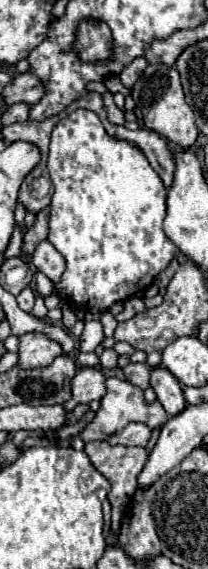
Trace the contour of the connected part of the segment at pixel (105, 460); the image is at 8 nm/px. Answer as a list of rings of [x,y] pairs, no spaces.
[[[88,442],[84,446],[84,452],[88,454],[90,462],[94,464],[94,468],[108,478],[110,482],[110,492],[108,492],[108,500],[112,504],[112,532],[120,532],[120,520],[132,500],[132,494],[136,492],[138,488],[138,474],[142,472],[146,460],[148,460],[148,454],[144,448],[128,448],[128,446],[110,446],[106,442]]]

